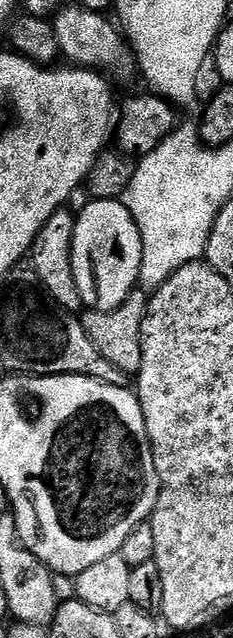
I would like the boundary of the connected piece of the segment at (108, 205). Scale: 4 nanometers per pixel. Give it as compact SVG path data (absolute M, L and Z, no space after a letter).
M91 200L83 211L78 211L75 227L76 239L95 238L91 242L91 254L95 257L95 274L82 275L81 286L88 295L95 294L94 305L99 308L111 308L117 298L111 294L126 296L136 289L141 272L141 232L122 201Z

